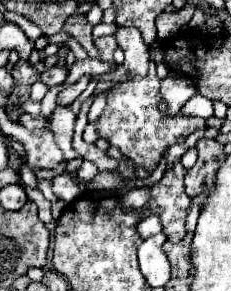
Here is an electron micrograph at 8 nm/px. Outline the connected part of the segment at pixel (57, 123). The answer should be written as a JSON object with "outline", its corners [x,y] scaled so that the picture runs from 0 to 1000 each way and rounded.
{"outline":[[[247,364],[221,399],[216,440],[242,460],[242,488],[273,515],[281,553],[342,540],[312,505],[312,471],[329,419],[329,395],[303,368]]]}

